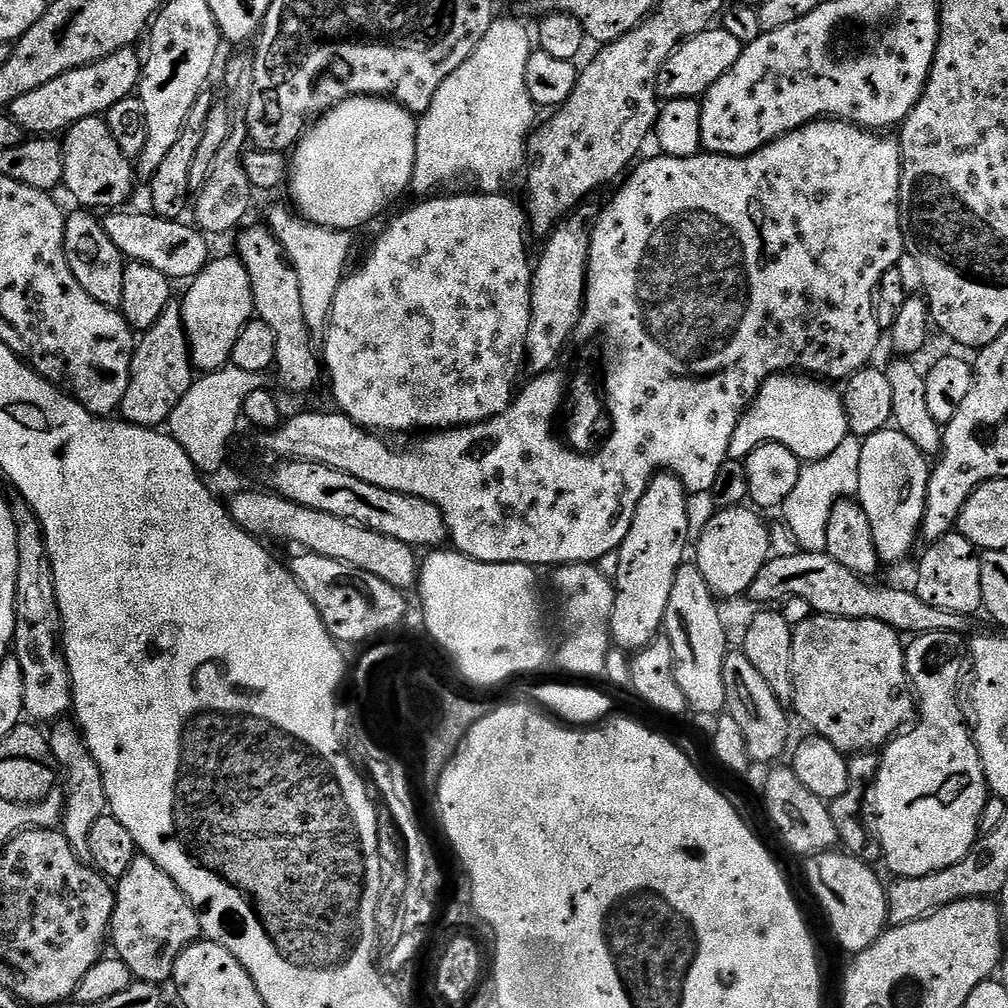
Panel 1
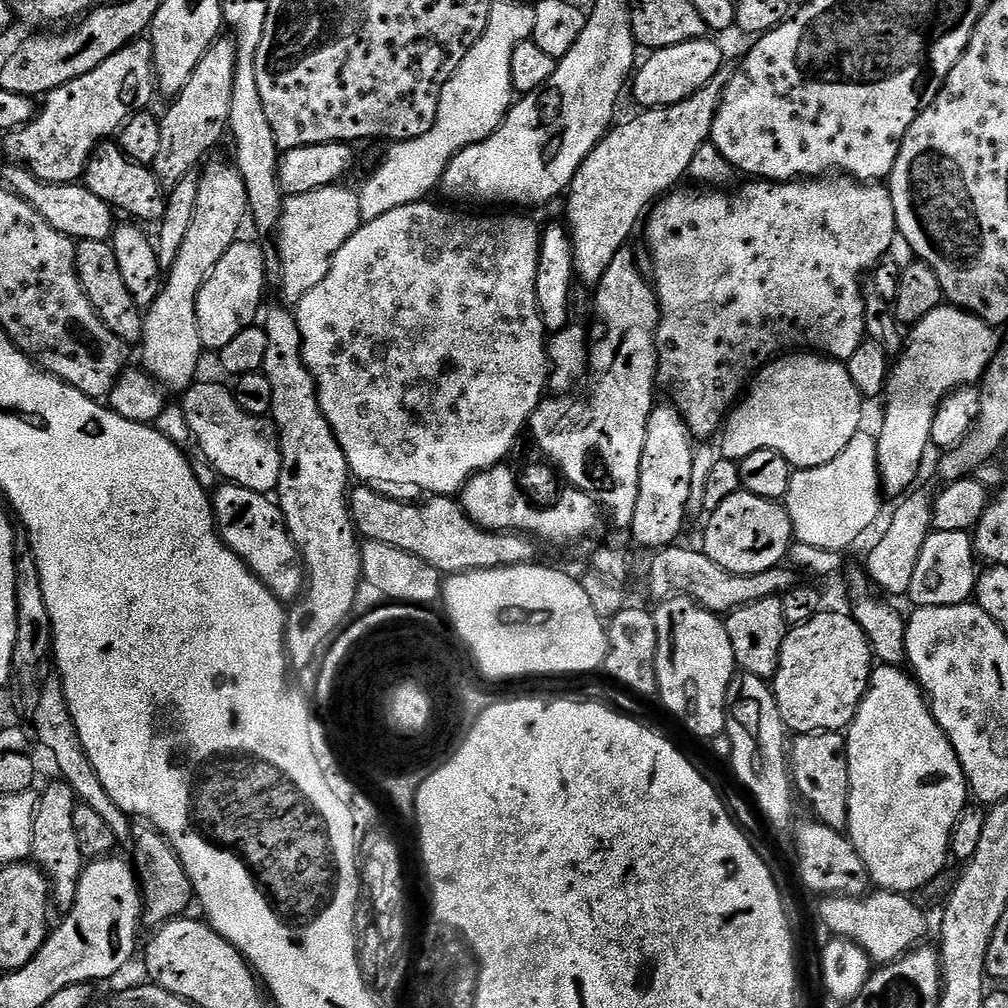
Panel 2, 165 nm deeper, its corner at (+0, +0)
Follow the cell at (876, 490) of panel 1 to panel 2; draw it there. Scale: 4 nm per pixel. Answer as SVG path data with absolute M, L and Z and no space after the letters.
M955 306L930 310L926 318L911 325L906 343L890 368L883 401L884 421L876 436L880 483L887 495L889 492L899 497L913 487L911 484L920 472L924 451L930 448L932 419L938 406L955 388L979 385L989 362L996 356L996 332L993 325Z

